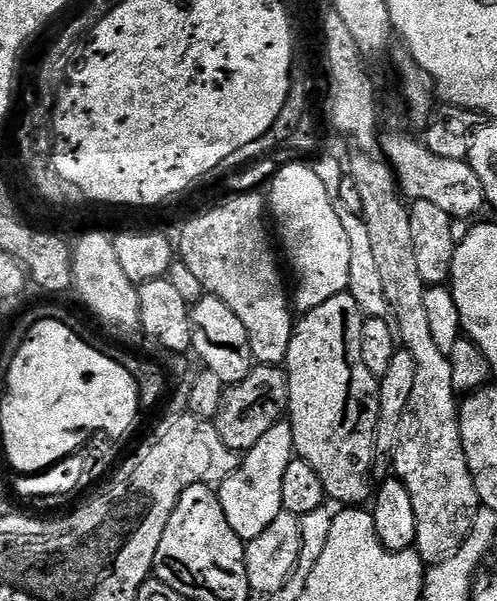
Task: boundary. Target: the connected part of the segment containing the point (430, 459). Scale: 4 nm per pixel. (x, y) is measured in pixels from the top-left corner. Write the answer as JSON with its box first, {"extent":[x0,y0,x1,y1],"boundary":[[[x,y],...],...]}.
{"extent":[348,152,480,564],"boundary":[[[358,152],[353,156],[355,158],[348,162],[348,176],[356,180],[356,188],[360,191],[360,221],[368,228],[368,240],[372,243],[372,257],[380,271],[380,285],[384,288],[386,308],[401,345],[410,353],[412,360],[416,360],[416,384],[412,387],[408,408],[404,408],[404,420],[400,420],[392,470],[402,481],[404,488],[408,488],[408,496],[412,496],[412,508],[416,511],[416,540],[413,549],[418,551],[423,562],[433,564],[452,556],[460,548],[460,544],[464,544],[468,532],[472,532],[472,524],[480,509],[476,484],[472,480],[472,472],[464,456],[464,444],[460,440],[460,398],[452,388],[449,353],[436,345],[436,339],[428,329],[428,315],[424,312],[424,292],[428,287],[424,280],[420,280],[416,251],[412,245],[410,211],[399,191],[398,180],[385,161],[373,162],[371,155],[366,152]]]}

